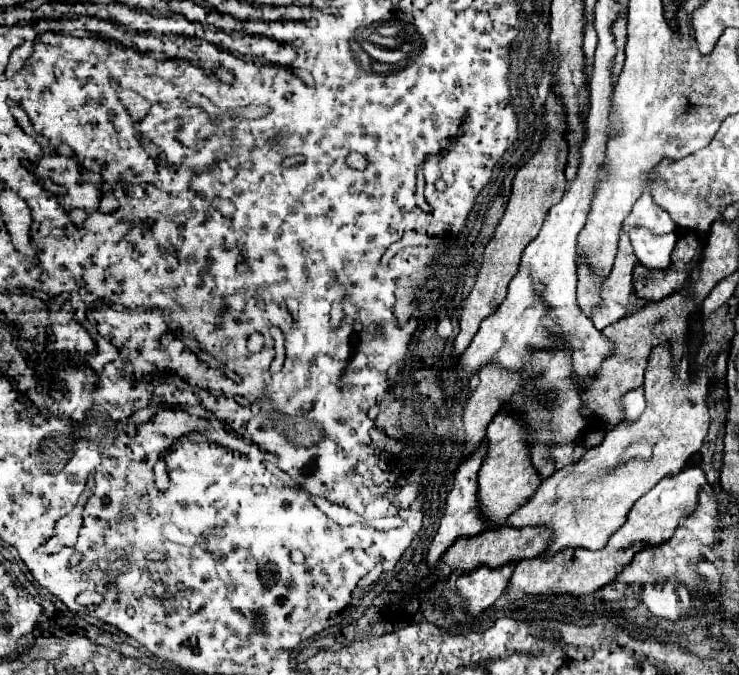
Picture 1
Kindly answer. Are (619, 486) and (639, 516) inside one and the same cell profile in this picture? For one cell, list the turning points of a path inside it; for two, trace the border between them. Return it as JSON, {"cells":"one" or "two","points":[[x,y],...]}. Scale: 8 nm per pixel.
{"cells":"two","points":[[596,550],[605,547],[608,539],[624,525],[634,503],[640,497],[651,491],[662,479],[676,473]]}

